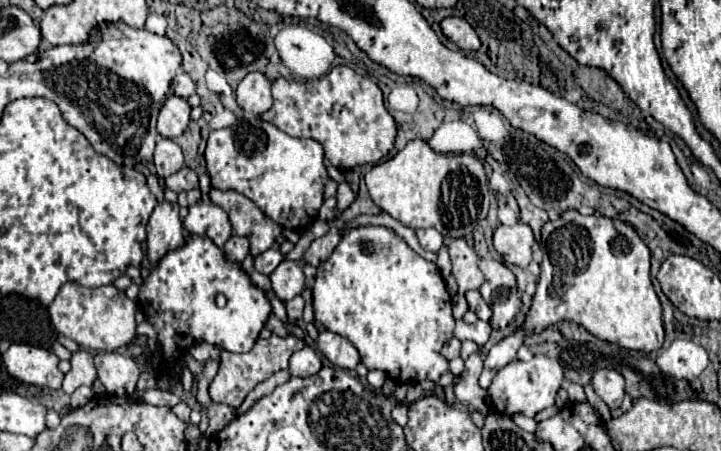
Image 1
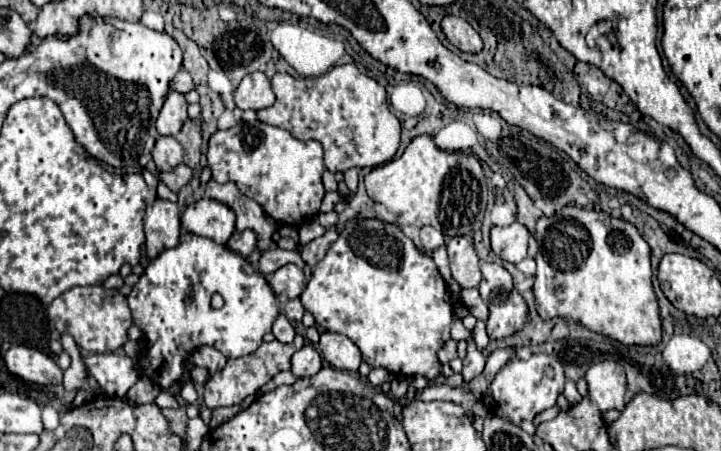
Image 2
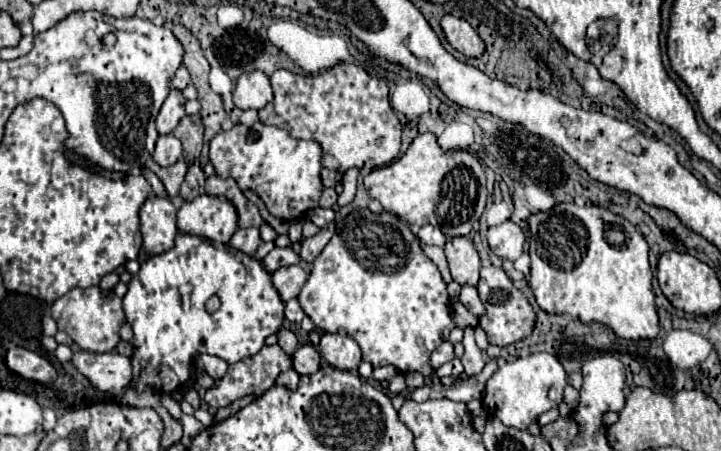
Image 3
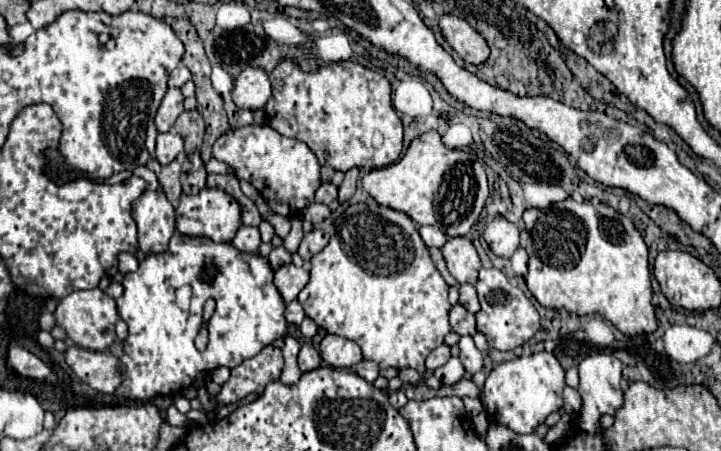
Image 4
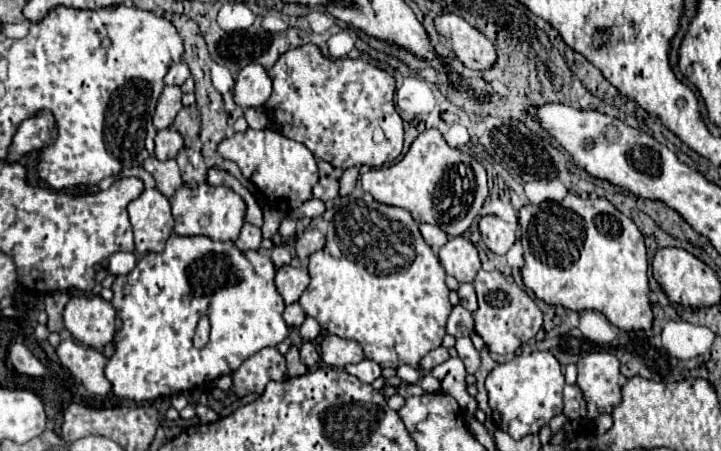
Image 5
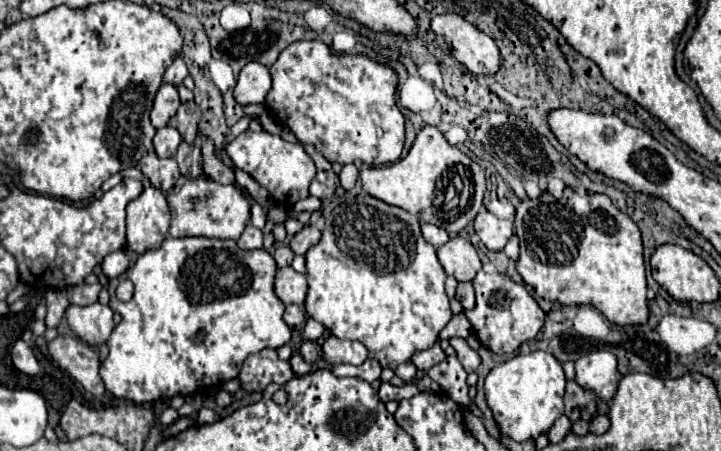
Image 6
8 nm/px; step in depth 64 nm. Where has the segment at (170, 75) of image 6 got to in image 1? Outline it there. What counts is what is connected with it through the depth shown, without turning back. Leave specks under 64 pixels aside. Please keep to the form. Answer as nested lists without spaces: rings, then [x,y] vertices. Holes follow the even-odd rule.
[[[180,70],[176,74],[176,78],[172,80],[172,92],[180,98],[188,98],[194,94],[194,82],[190,80],[190,76],[184,70]]]

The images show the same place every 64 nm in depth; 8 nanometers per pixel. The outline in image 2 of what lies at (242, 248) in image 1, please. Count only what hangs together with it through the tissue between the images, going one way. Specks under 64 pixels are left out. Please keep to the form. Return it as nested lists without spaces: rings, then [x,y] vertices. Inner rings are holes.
[[[244,230],[244,232],[234,232],[232,238],[226,242],[228,248],[232,248],[232,252],[240,254],[240,256],[248,256],[254,248],[256,248],[256,234],[252,230]]]

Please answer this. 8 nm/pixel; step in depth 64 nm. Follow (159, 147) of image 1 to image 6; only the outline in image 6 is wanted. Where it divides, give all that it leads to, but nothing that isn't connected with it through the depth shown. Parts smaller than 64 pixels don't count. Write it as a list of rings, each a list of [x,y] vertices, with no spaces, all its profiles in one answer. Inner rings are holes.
[[[164,126],[164,128],[156,130],[154,150],[160,158],[170,158],[170,156],[176,154],[180,142],[182,142],[180,132],[176,132],[176,128],[172,128],[172,126]]]

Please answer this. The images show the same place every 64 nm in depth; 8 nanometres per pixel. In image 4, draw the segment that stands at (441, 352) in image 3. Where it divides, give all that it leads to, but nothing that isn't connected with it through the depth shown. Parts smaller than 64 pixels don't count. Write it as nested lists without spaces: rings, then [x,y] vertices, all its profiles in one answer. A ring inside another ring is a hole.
[[[446,344],[438,346],[438,348],[426,358],[426,370],[428,370],[428,374],[432,374],[436,368],[440,368],[442,364],[446,364],[448,360],[450,360],[450,346],[446,346]]]

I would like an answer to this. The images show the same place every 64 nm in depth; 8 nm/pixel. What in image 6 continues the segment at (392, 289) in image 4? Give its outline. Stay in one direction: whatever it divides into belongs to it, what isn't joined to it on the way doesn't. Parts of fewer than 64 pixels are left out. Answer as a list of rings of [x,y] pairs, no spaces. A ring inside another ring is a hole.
[[[366,192],[344,196],[328,214],[322,240],[306,254],[306,268],[306,312],[336,338],[362,342],[368,348],[368,356],[376,358],[382,368],[394,370],[398,364],[410,362],[414,352],[438,344],[438,334],[452,318],[444,290],[446,272],[438,262],[434,246],[422,238],[418,218],[402,208],[376,200]]]

